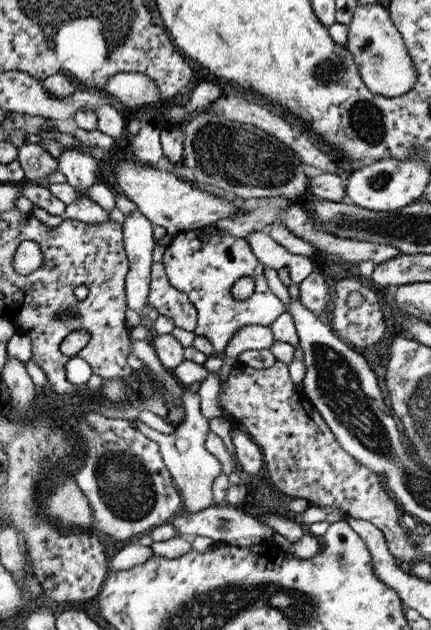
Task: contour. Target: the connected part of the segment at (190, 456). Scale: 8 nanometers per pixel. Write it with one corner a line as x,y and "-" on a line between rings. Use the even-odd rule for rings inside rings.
184,388
182,390
183,421
166,437
164,434
149,428
137,418
134,420
136,429
157,444
162,462
174,482
176,491
178,491
181,501
179,513
184,515
195,514
212,506
212,482
220,474
221,468
224,467
218,458
214,458
204,448
206,433
208,433
208,419
200,413
199,405
198,394

